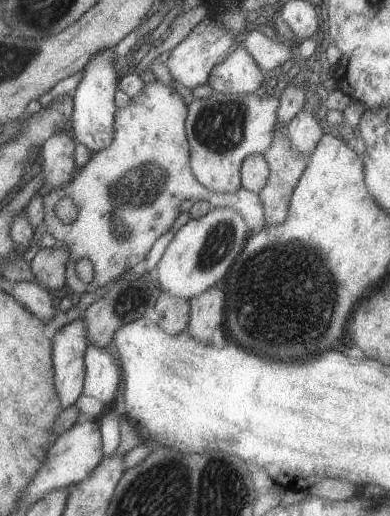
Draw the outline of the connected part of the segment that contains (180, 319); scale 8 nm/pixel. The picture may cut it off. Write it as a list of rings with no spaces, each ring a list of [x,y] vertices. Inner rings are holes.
[[[163,292],[155,307],[145,317],[160,325],[168,334],[176,336],[188,329],[190,322],[190,300]]]

